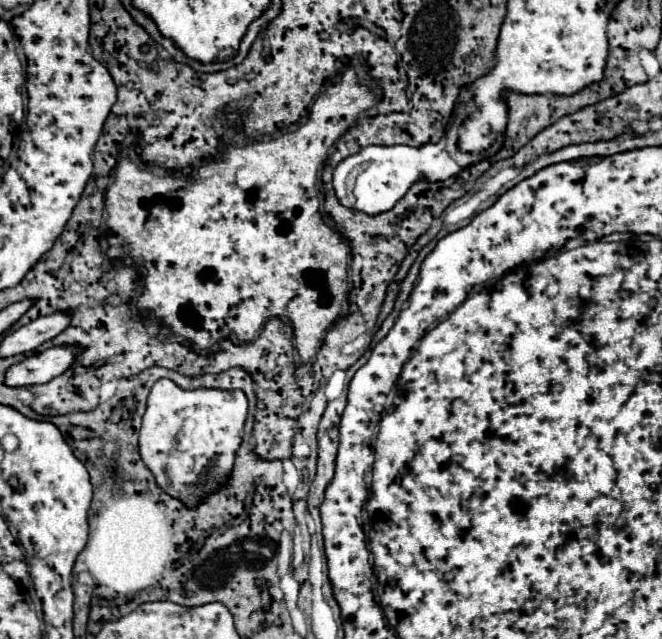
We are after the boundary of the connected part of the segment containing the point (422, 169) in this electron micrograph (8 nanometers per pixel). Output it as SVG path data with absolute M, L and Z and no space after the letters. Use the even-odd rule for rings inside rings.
M445 140L439 144L427 144L421 148L407 148L407 146L367 146L359 154L345 158L333 174L333 186L339 202L347 208L357 208L363 210L365 214L379 214L385 210L391 210L399 198L409 190L413 182L417 182L421 176L427 180L443 180L449 178L451 174L457 174L461 168L449 158L445 150ZM357 166L371 166L371 204L355 204L353 202L353 182L349 180L349 174Z

